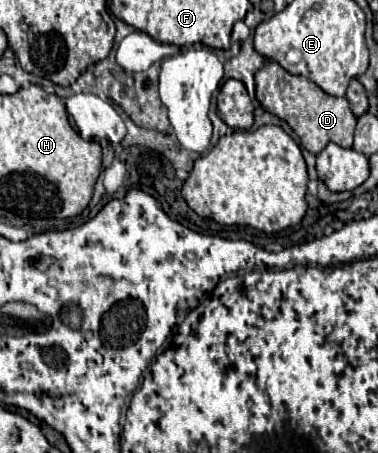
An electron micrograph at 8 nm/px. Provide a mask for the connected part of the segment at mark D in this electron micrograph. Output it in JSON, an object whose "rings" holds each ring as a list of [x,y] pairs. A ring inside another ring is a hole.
{"rings":[[[267,62],[257,74],[255,74],[256,99],[261,106],[285,120],[293,132],[299,136],[301,146],[307,148],[313,154],[319,154],[327,142],[335,142],[341,148],[353,146],[353,132],[357,118],[353,116],[347,98],[337,98],[331,94],[325,94],[317,84],[313,84],[305,76],[289,74],[283,70],[277,62]]]}

